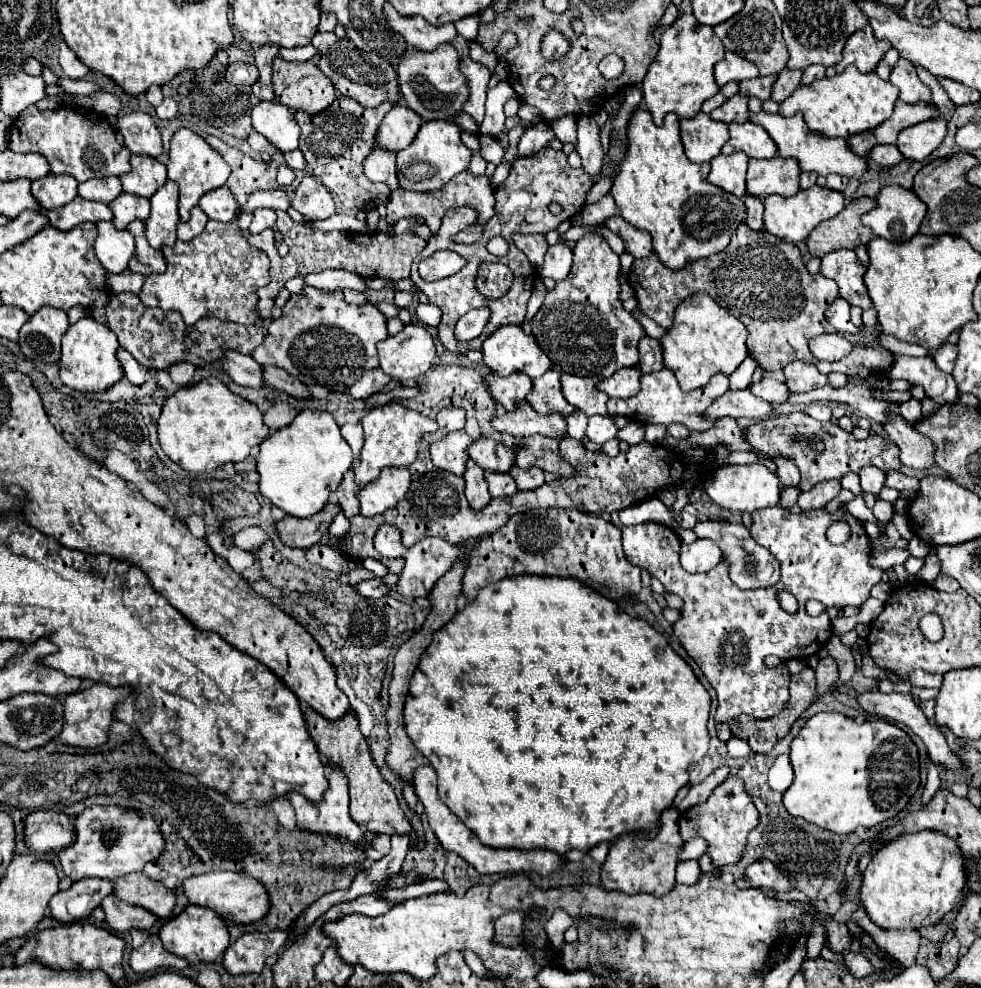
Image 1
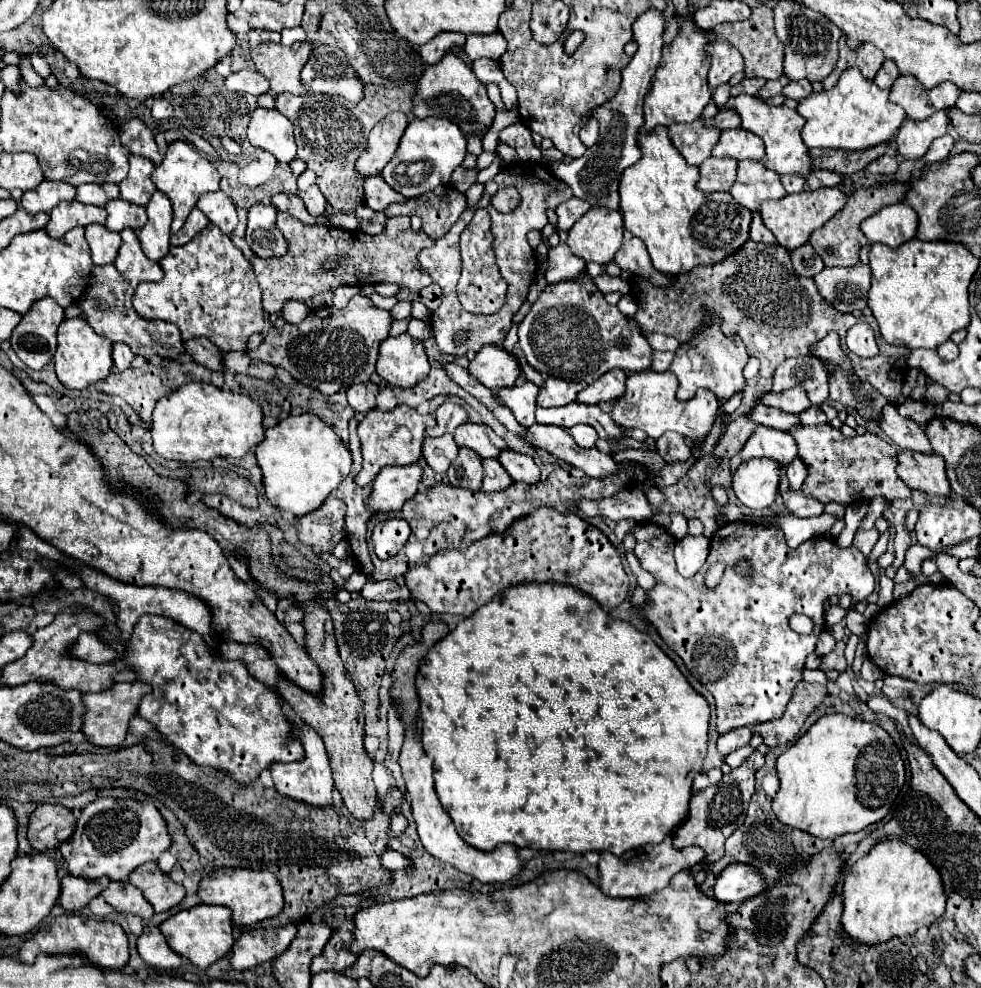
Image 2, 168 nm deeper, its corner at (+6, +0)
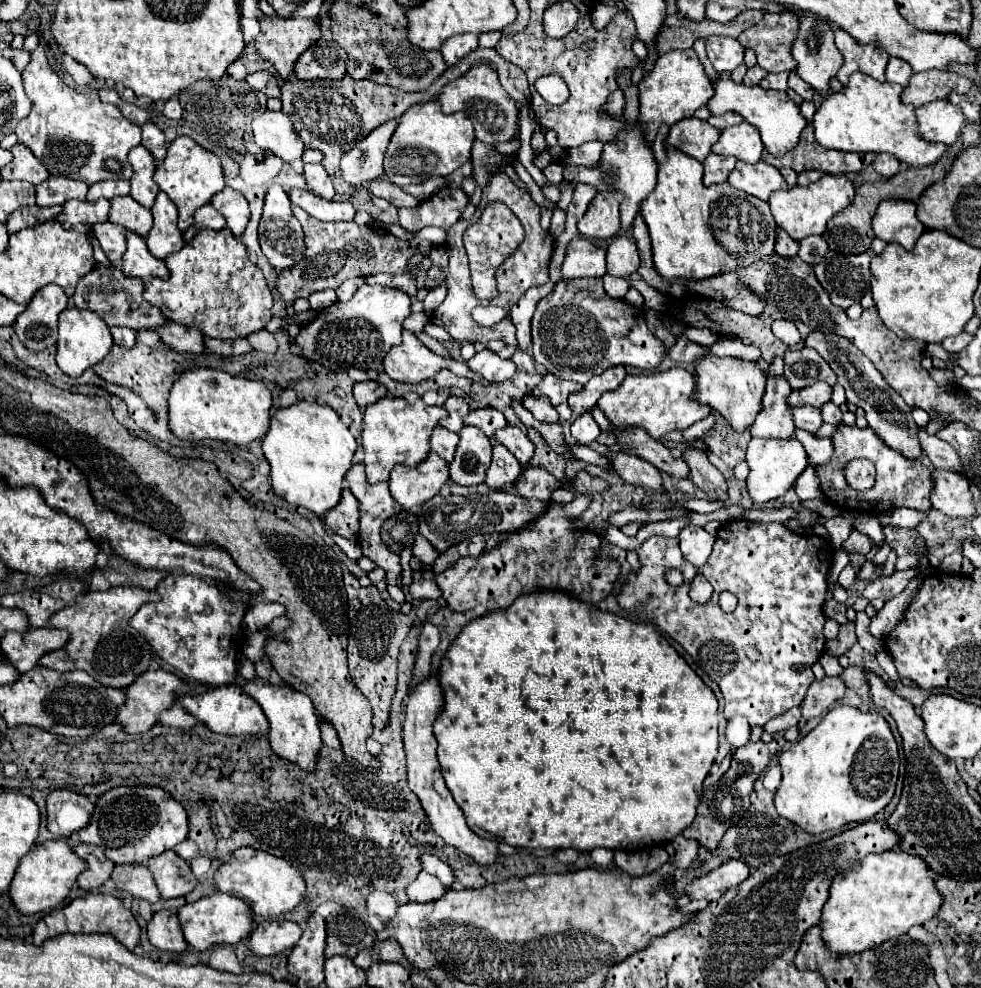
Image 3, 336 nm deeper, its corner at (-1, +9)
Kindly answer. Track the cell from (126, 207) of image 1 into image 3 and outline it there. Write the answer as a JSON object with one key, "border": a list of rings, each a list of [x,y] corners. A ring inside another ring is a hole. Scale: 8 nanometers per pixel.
{"border":[[[120,196],[112,198],[112,210],[110,210],[110,222],[122,224],[126,230],[132,230],[140,236],[146,236],[152,228],[152,212],[140,204],[134,202],[132,196]]]}

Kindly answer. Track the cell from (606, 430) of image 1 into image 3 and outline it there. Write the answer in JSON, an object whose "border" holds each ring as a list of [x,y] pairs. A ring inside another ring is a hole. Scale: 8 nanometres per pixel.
{"border":[[[580,414],[574,422],[572,422],[572,436],[576,438],[578,444],[592,444],[600,434],[600,428],[596,424],[596,420],[590,414]]]}

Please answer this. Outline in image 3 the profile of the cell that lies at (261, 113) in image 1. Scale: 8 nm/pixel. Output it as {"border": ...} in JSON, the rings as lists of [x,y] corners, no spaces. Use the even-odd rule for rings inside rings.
{"border":[[[264,110],[258,118],[252,122],[254,130],[254,142],[282,158],[284,162],[292,162],[302,156],[304,144],[298,138],[292,120],[280,110]]]}

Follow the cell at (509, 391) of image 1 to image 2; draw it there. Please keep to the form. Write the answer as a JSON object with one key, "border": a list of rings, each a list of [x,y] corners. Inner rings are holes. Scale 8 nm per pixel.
{"border":[[[527,381],[521,387],[511,387],[511,389],[505,389],[505,391],[497,391],[497,395],[513,411],[515,419],[523,427],[531,427],[531,425],[537,423],[535,421],[537,391],[539,391],[539,387],[535,383],[531,383],[531,381]]]}

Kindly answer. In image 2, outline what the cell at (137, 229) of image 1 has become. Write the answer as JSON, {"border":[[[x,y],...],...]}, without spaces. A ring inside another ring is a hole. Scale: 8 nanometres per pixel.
{"border":[[[125,229],[121,231],[121,239],[123,239],[123,245],[113,263],[117,271],[121,273],[121,277],[127,281],[139,281],[139,283],[141,281],[161,281],[163,271],[159,263],[145,257],[139,245],[137,233]]]}

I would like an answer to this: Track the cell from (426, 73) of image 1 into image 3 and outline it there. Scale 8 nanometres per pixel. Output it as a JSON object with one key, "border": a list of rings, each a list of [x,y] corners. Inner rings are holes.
{"border":[[[478,64],[472,66],[466,74],[462,74],[456,80],[450,80],[438,94],[438,102],[442,106],[444,114],[452,114],[456,110],[470,114],[470,122],[474,124],[476,130],[476,140],[484,142],[484,144],[496,144],[496,142],[508,142],[512,140],[514,132],[516,132],[516,118],[518,118],[518,106],[516,102],[510,98],[510,94],[506,94],[506,90],[502,88],[498,74],[494,68],[490,68],[488,64]]]}

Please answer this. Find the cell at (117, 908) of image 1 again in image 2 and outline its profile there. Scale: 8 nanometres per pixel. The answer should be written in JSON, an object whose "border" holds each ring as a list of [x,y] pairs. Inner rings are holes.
{"border":[[[111,881],[101,895],[119,913],[133,913],[143,917],[145,921],[151,919],[155,913],[143,893],[129,881]]]}

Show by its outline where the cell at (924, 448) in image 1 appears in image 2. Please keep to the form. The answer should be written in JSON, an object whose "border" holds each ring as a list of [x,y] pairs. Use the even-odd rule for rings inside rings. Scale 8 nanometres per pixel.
{"border":[[[899,451],[897,475],[907,487],[923,491],[933,497],[949,497],[951,485],[945,475],[945,461],[941,455],[923,455],[915,451]]]}

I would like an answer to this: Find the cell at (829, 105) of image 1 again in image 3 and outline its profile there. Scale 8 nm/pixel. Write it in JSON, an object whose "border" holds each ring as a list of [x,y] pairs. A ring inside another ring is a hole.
{"border":[[[862,72],[852,74],[850,82],[842,88],[842,92],[828,94],[816,110],[812,118],[816,142],[824,148],[844,152],[888,152],[898,156],[900,162],[918,168],[934,164],[946,152],[946,146],[940,146],[940,142],[924,142],[924,138],[920,138],[914,106],[902,104],[900,92],[902,86],[890,82],[876,82],[872,76]]]}

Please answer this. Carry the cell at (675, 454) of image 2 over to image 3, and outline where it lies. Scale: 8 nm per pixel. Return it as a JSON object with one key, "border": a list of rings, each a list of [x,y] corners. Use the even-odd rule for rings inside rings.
{"border":[[[686,448],[682,452],[682,458],[688,460],[688,468],[690,468],[690,480],[702,488],[710,500],[726,500],[726,480],[724,476],[718,472],[718,468],[714,468],[708,462],[708,456],[698,450],[698,448]]]}

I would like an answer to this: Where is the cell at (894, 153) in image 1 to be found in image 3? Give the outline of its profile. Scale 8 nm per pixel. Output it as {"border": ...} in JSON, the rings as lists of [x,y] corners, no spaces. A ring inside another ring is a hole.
{"border":[[[876,154],[876,160],[872,162],[872,166],[882,176],[890,178],[890,176],[894,176],[900,170],[900,160],[892,158],[892,154]]]}

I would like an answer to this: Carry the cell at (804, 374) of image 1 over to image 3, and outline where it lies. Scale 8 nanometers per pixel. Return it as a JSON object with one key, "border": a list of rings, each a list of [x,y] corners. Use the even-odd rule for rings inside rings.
{"border":[[[800,348],[800,350],[788,350],[784,354],[784,378],[792,388],[806,388],[814,384],[816,380],[824,380],[830,386],[836,384],[836,376],[832,374],[832,368],[820,354],[812,348]]]}

